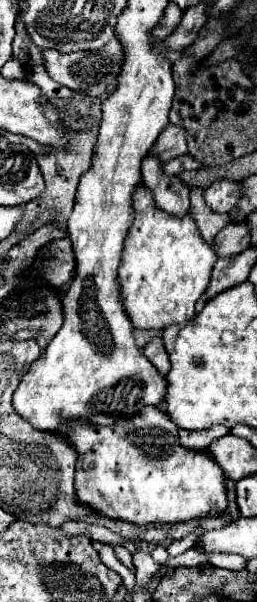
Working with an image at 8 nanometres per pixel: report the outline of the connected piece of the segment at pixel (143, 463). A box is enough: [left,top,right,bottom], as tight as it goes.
[61,406,227,524]

